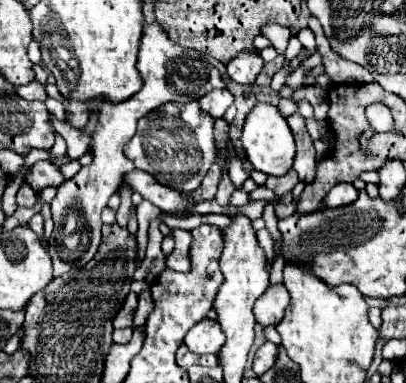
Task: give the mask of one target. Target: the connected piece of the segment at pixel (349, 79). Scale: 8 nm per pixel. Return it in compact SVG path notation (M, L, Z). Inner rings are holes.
M310 17L308 19L308 27L314 31L316 35L316 47L322 55L322 65L324 65L324 71L330 75L330 79L334 83L372 83L376 81L372 73L368 73L362 65L356 65L352 61L346 61L342 59L340 55L336 55L330 45L328 45L328 39L322 31L322 25Z

